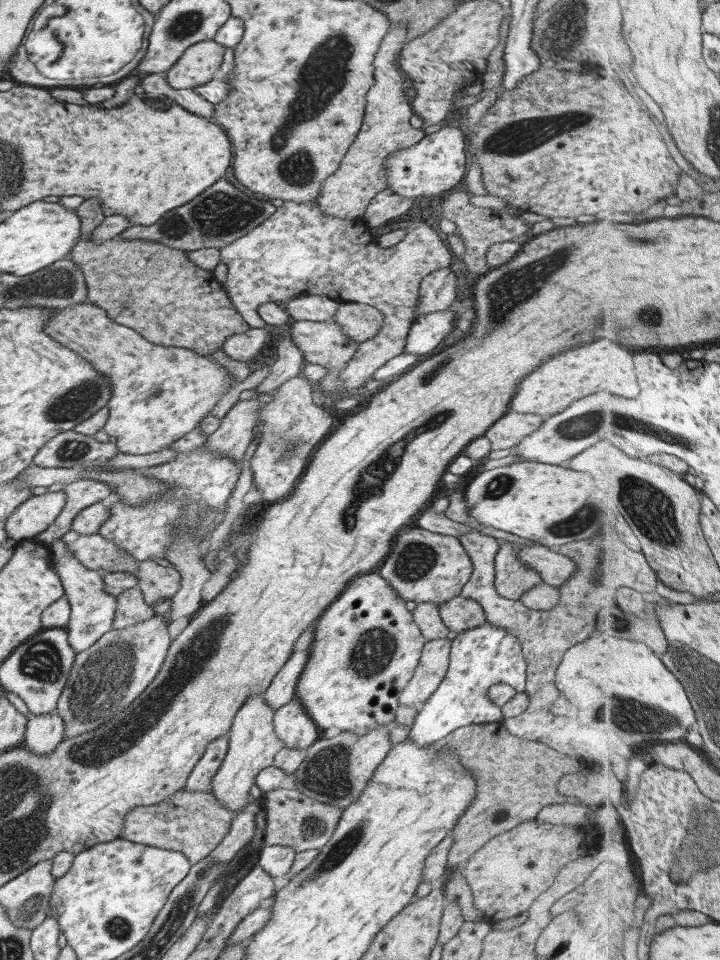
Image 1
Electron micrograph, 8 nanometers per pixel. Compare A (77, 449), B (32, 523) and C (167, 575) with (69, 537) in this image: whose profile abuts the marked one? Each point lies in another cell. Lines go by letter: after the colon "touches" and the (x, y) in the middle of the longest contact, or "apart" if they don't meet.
A: apart
B: apart
C: touches (137, 570)

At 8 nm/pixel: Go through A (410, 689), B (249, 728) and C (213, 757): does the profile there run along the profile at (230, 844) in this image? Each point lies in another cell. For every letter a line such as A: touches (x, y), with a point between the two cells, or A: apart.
A: apart
B: touches (243, 806)
C: apart

